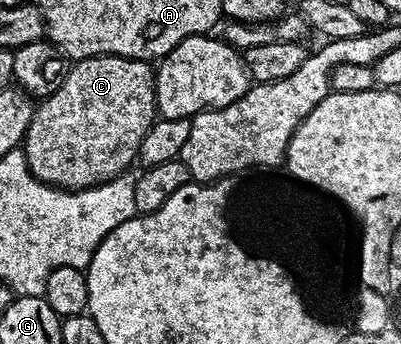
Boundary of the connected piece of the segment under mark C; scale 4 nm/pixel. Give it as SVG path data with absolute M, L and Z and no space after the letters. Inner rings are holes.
M91 56L85 60L77 60L71 65L73 68L64 76L64 81L57 83L53 87L50 94L43 97L44 100L39 101L38 107L33 111L32 121L24 135L22 151L28 169L34 174L34 178L38 178L44 184L50 184L53 188L62 188L65 190L75 190L78 188L93 188L99 184L104 184L107 180L113 180L115 176L125 175L129 171L128 168L133 163L137 163L140 147L142 146L142 138L146 138L146 130L150 130L150 126L158 119L156 110L156 73L153 65L146 60L135 60L134 58L126 58L125 56Z

